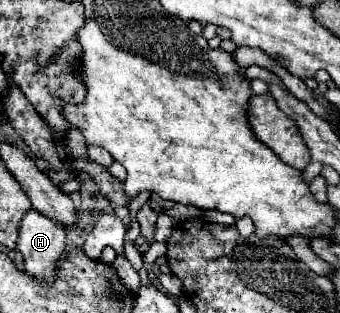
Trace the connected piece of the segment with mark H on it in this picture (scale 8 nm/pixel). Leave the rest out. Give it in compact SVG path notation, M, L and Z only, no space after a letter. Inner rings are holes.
M28 210L22 218L18 252L24 256L24 272L38 282L52 284L56 262L66 248L66 228Z

